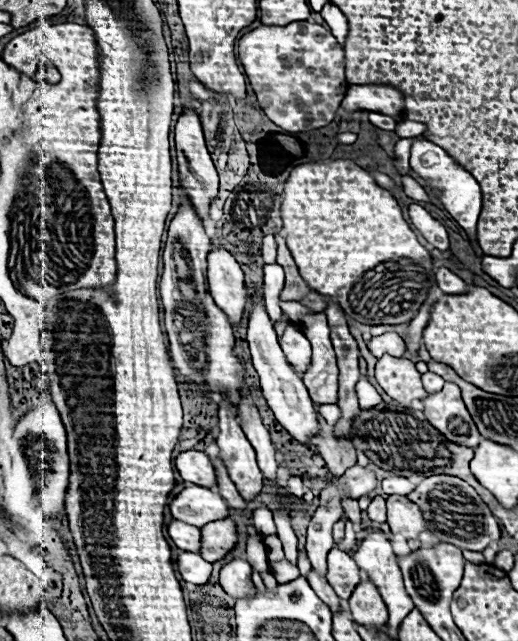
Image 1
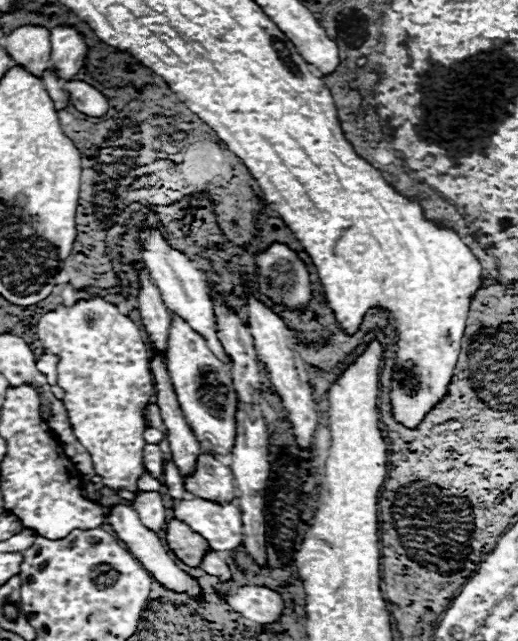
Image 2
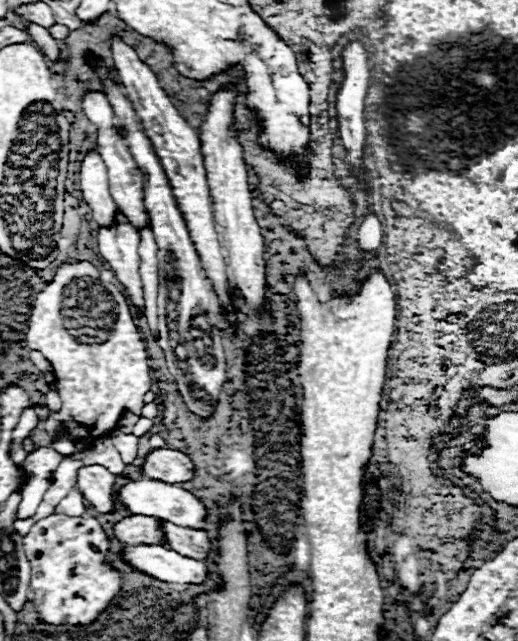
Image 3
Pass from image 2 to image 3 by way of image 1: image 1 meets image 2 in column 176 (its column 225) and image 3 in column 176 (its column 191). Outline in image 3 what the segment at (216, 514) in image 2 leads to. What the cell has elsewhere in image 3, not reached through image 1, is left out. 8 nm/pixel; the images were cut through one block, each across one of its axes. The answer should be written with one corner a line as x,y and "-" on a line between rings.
130,480
118,490
118,502
130,512
130,514
144,514
144,516
154,516
160,520
168,520
178,526
186,528
202,528
202,522
206,518
206,508
198,498
194,498
190,492
186,492
180,486
166,484
160,480

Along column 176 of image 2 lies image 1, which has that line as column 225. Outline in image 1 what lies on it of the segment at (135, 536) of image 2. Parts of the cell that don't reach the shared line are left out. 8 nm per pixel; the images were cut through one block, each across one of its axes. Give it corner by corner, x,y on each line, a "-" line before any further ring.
232,560
220,570
220,586
226,594
232,598
242,596
254,596
254,584
252,584
252,568
246,560

